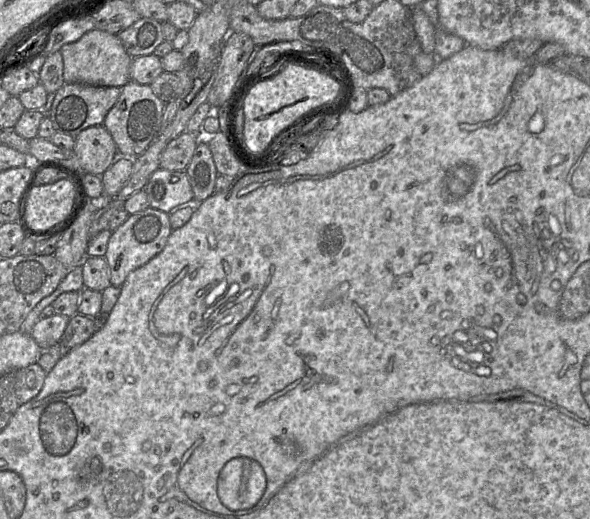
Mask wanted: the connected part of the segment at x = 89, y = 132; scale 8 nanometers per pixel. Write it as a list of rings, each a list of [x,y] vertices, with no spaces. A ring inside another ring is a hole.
[[[103,125],[91,126],[84,129],[75,137],[74,153],[79,159],[80,170],[101,176],[119,156],[117,146]]]

